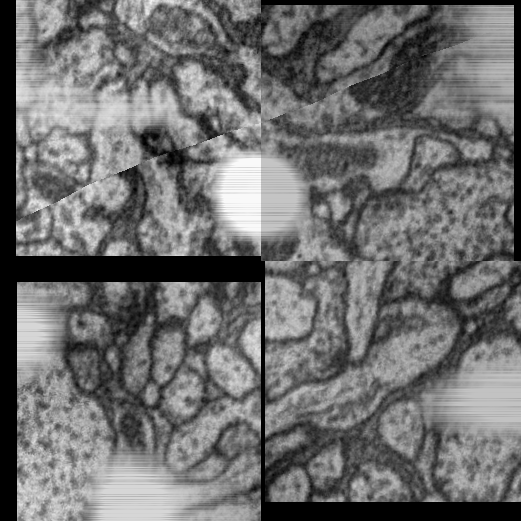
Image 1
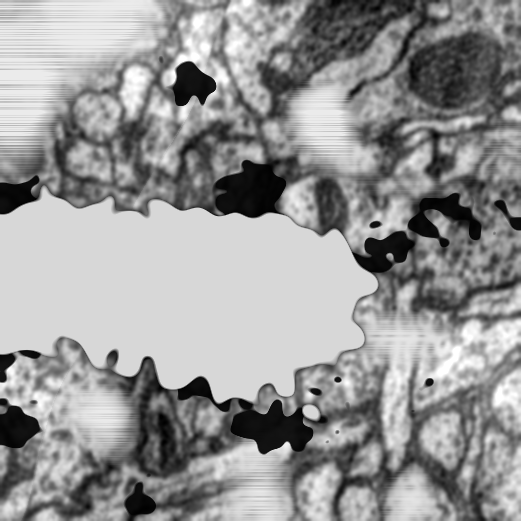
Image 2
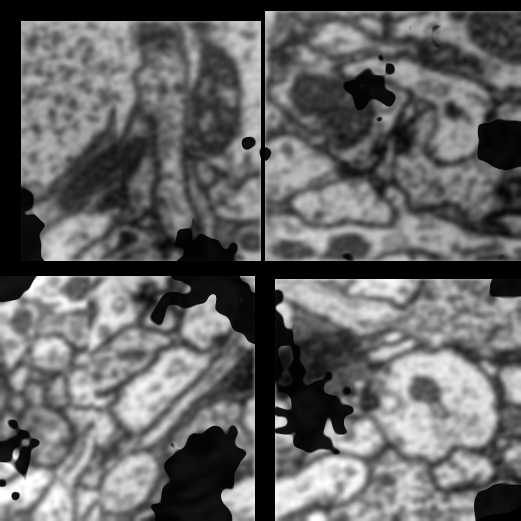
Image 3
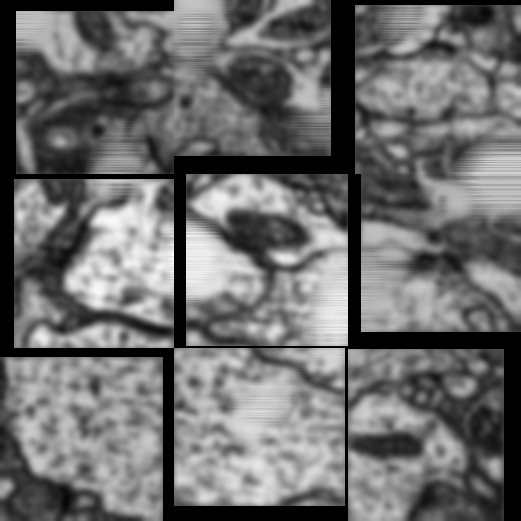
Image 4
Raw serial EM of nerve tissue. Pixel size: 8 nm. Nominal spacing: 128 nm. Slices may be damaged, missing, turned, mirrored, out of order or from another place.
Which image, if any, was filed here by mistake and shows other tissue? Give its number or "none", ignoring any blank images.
4

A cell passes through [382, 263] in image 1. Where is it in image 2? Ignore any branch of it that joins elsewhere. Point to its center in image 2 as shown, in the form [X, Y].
[394, 414]

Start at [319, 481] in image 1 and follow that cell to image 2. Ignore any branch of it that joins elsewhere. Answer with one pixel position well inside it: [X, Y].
[366, 462]

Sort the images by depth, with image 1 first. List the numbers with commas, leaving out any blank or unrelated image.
1, 2, 3

